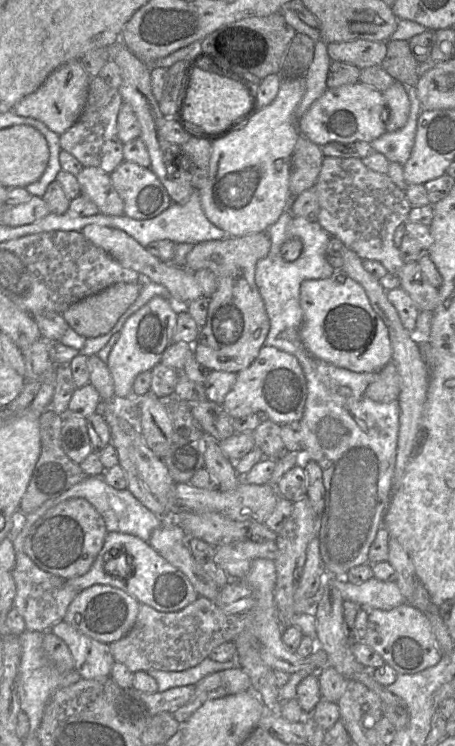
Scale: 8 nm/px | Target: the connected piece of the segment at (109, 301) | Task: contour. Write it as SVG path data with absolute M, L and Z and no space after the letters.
M119 283L86 297L62 313L69 328L84 338L97 338L113 329L137 300L141 283Z

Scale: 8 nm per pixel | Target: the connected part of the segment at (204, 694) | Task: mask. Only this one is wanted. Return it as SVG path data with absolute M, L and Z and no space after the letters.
M241 668L211 673L202 678L195 687L193 697L185 705L172 712L173 717L182 725L208 700L252 691L251 680Z

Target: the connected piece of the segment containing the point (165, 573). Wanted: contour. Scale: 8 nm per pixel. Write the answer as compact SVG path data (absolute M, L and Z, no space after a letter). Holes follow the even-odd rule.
M113 531L107 533L103 548L89 571L82 576L66 579L66 582L77 592L95 584L109 585L123 590L140 604L147 604L161 612L176 612L199 597L187 576L165 560L150 544L134 535ZM112 549L122 550L125 552L123 554L129 556L135 571L133 576L119 579L105 571L104 563L109 559L109 553Z

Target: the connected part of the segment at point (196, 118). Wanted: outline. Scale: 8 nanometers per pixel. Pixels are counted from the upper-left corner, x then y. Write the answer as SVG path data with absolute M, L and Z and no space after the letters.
M195 66L184 107L185 118L207 131L217 131L236 123L252 108L254 101L254 94L250 94L243 84L213 71Z

